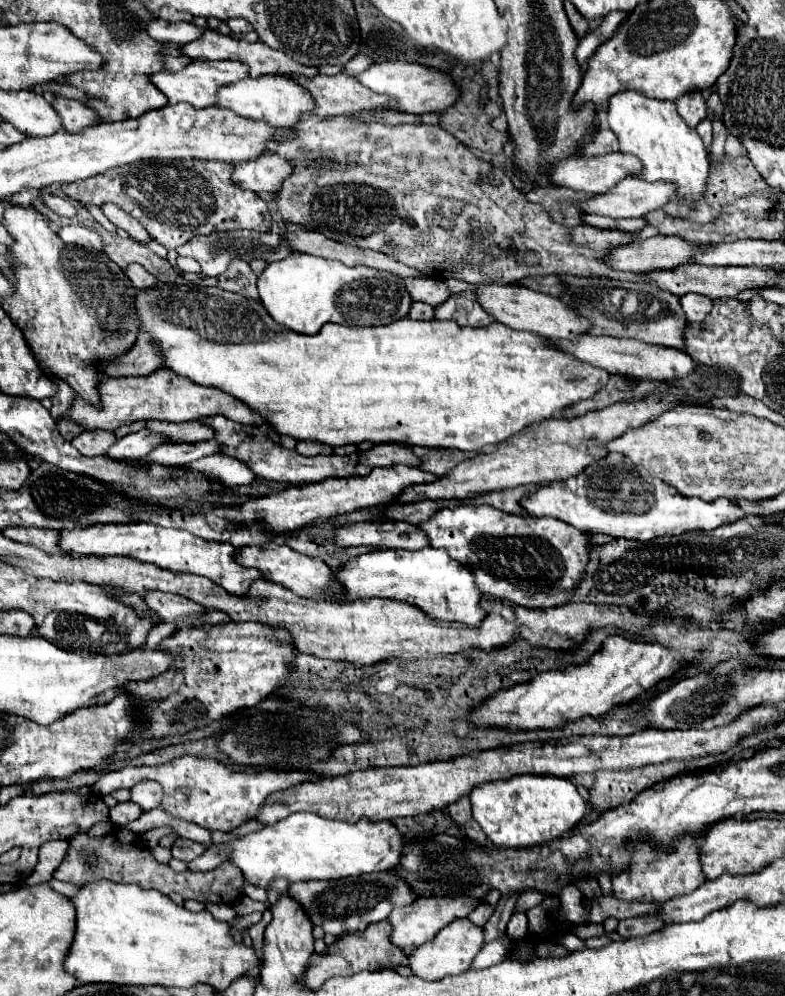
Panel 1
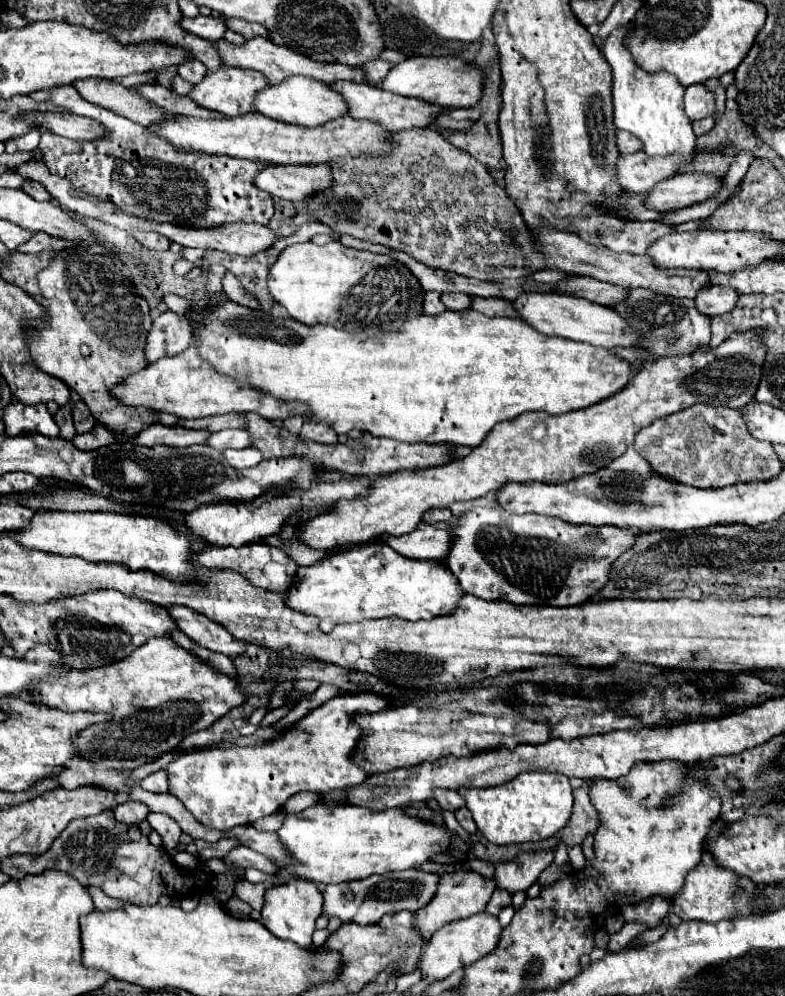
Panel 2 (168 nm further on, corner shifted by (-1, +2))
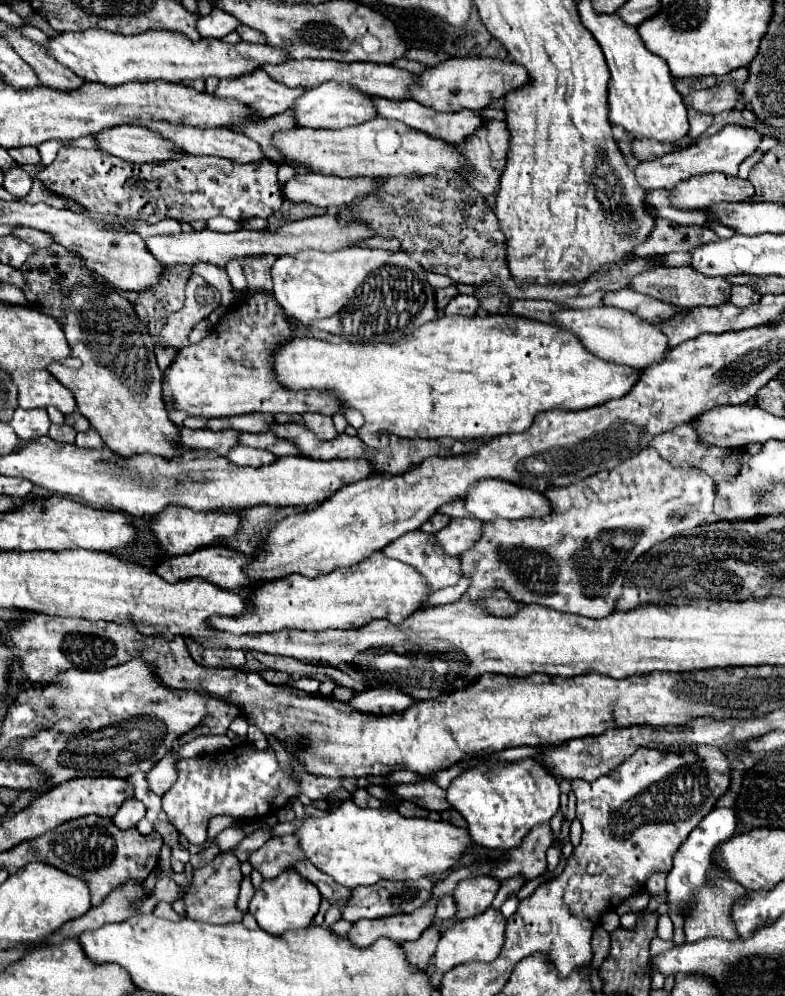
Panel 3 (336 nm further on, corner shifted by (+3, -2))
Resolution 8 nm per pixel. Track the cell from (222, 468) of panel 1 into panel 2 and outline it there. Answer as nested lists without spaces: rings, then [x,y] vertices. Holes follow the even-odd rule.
[[[247,447],[247,449],[229,449],[223,453],[225,461],[233,467],[233,469],[249,469],[249,467],[255,467],[259,465],[259,461],[263,459],[261,453],[253,447]]]

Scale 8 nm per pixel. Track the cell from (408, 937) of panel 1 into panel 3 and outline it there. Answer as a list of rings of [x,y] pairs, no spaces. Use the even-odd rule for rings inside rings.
[[[489,875],[461,881],[453,891],[453,897],[457,901],[455,919],[461,921],[467,917],[475,917],[477,913],[483,913],[485,909],[489,909],[499,885],[501,883]]]

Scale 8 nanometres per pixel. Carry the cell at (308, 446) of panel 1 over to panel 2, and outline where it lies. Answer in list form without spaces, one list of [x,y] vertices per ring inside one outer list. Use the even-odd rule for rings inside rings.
[[[303,423],[303,427],[305,427],[305,439],[303,439],[303,429],[301,429],[301,433],[299,433],[301,441],[323,443],[323,445],[337,443],[337,433],[331,427],[325,427],[325,423]]]

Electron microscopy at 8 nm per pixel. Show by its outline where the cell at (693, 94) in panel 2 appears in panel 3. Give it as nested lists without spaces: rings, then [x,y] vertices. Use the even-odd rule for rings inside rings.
[[[721,81],[711,89],[701,89],[701,91],[695,91],[693,95],[687,95],[687,101],[693,109],[701,113],[717,115],[721,111],[733,109],[739,103],[739,95],[741,95],[739,89],[731,81]]]

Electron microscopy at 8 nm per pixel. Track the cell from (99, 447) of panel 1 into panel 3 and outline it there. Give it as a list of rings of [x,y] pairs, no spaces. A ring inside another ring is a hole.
[[[87,429],[83,433],[77,433],[77,441],[75,441],[77,447],[83,447],[83,449],[101,449],[103,447],[103,441],[101,437],[97,435],[95,429]]]

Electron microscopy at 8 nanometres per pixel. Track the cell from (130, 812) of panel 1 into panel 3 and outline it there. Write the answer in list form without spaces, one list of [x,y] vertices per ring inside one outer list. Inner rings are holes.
[[[127,799],[115,813],[113,823],[121,829],[129,829],[129,827],[135,827],[143,817],[145,817],[145,805],[137,799]]]

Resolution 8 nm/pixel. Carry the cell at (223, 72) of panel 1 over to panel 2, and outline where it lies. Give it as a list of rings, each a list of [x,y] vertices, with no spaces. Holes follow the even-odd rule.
[[[221,65],[217,71],[207,71],[207,75],[193,85],[189,97],[205,109],[217,111],[221,115],[241,115],[245,111],[253,111],[253,95],[261,91],[261,87],[267,87],[267,79],[253,69],[241,69],[241,67],[225,67]]]

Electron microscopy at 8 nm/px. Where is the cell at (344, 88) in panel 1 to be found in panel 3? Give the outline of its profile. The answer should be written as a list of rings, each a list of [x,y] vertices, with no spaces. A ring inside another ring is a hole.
[[[375,97],[373,101],[375,101],[377,113],[381,117],[401,121],[413,131],[423,131],[423,133],[427,133],[431,137],[437,137],[437,139],[443,139],[447,143],[463,143],[465,139],[469,139],[473,135],[473,131],[477,131],[477,127],[483,127],[481,115],[477,115],[477,113],[473,113],[469,109],[463,109],[463,111],[457,111],[457,113],[437,113],[431,107],[425,107],[425,105],[421,105],[421,103],[413,101],[413,99],[409,99],[409,101],[391,101],[391,99]]]

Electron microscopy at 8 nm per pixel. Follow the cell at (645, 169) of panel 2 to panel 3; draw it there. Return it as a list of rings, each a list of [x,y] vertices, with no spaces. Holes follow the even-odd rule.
[[[725,125],[719,133],[707,137],[707,139],[701,139],[697,145],[693,145],[685,151],[677,151],[677,155],[665,155],[663,159],[655,159],[655,161],[637,165],[635,175],[645,191],[653,191],[653,189],[661,189],[661,187],[673,189],[677,183],[691,179],[695,175],[705,175],[705,173],[737,175],[743,159],[747,159],[751,153],[755,153],[759,149],[759,143],[761,143],[761,135],[755,129],[743,127],[743,125]]]

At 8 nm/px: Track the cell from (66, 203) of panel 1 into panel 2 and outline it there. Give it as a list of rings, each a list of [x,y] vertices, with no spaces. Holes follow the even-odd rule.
[[[27,181],[25,185],[23,185],[23,191],[27,193],[27,195],[31,195],[33,199],[37,199],[37,201],[51,201],[53,197],[51,197],[51,193],[41,185],[41,183],[37,183],[37,181]]]

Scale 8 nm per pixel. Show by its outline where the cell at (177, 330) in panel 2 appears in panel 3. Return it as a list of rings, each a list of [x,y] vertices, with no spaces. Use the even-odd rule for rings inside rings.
[[[191,275],[187,281],[185,289],[185,307],[173,315],[169,315],[163,331],[161,331],[161,341],[165,341],[169,347],[181,349],[189,341],[191,329],[201,321],[207,319],[221,303],[221,295],[215,287],[205,283],[205,279]]]

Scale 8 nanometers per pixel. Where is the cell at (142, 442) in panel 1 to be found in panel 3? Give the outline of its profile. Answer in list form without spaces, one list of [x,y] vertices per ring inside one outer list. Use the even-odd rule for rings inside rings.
[[[181,429],[181,445],[195,447],[195,449],[209,449],[219,455],[227,455],[233,447],[239,445],[239,431],[225,429],[225,431],[211,431],[211,429]]]

